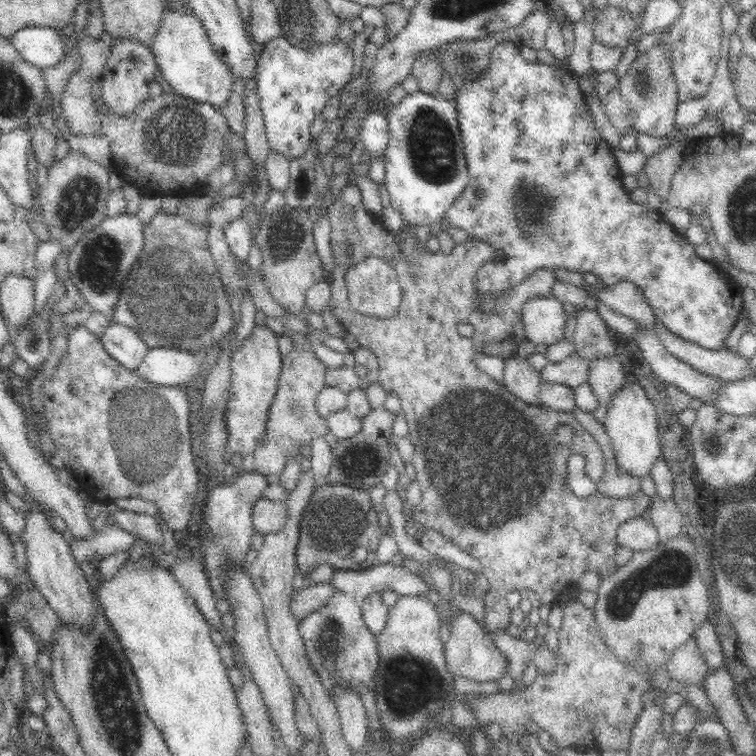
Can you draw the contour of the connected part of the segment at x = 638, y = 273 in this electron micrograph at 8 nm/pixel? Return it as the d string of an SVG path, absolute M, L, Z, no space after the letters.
M510 40L500 42L499 46L494 48L490 61L491 66L488 71L478 74L478 76L475 76L475 74L470 76L459 89L457 87L457 99L454 104L456 105L456 113L458 113L456 118L458 119L458 125L460 125L469 177L462 195L445 214L448 224L464 230L470 239L487 242L495 250L492 260L489 260L476 274L476 280L474 280L476 299L478 299L478 306L476 307L480 311L493 313L495 311L495 300L500 299L500 294L506 293L508 290L519 289L520 285L536 271L555 271L562 268L570 272L594 274L606 286L630 281L644 293L646 301L650 303L650 307L654 311L655 318L660 319L672 334L708 350L724 349L724 340L730 336L734 324L740 319L740 312L743 309L743 287L734 282L734 279L724 268L718 268L713 262L698 257L693 245L662 216L659 210L650 208L648 205L638 205L630 199L628 192L622 188L622 176L613 155L613 148L608 146L608 143L596 130L586 99L573 75L570 72L564 72L562 69L556 69L546 64L528 64L520 53L520 46Z

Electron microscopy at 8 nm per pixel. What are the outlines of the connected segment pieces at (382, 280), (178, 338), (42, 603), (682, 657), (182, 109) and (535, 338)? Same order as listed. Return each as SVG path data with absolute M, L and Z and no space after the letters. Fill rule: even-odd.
M371 257L357 262L346 269L343 279L347 286L347 296L352 308L370 318L390 318L398 310L401 301L401 284L397 274L385 260Z
M163 211L144 224L144 248L130 270L130 276L126 276L126 284L122 286L122 296L118 296L112 319L134 329L150 349L162 347L189 354L203 353L234 327L232 308L209 249L208 226L208 222L194 223L186 217Z
M32 585L14 595L5 608L7 622L23 621L45 652L51 644L59 623L58 615L50 608L44 595Z
M694 637L674 650L666 666L670 679L688 686L701 687L705 676L710 673Z
M163 92L157 99L143 100L126 116L114 114L102 101L95 105L101 120L97 134L109 140L112 170L130 186L200 195L211 172L223 164L224 134L230 128L222 111L211 104Z
M538 297L526 301L521 321L526 340L547 346L562 341L569 308L556 297Z

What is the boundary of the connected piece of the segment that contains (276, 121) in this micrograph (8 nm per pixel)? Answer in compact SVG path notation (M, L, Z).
M284 35L264 46L256 68L258 98L266 129L268 146L272 152L296 160L304 156L311 142L310 126L322 114L326 102L340 93L354 73L353 48L340 39L322 46L314 44L310 50L293 46Z

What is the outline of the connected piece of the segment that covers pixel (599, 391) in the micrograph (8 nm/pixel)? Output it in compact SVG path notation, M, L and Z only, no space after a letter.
M616 354L598 357L589 361L587 383L597 395L599 406L610 406L612 396L627 382L628 376L622 371L620 359Z

